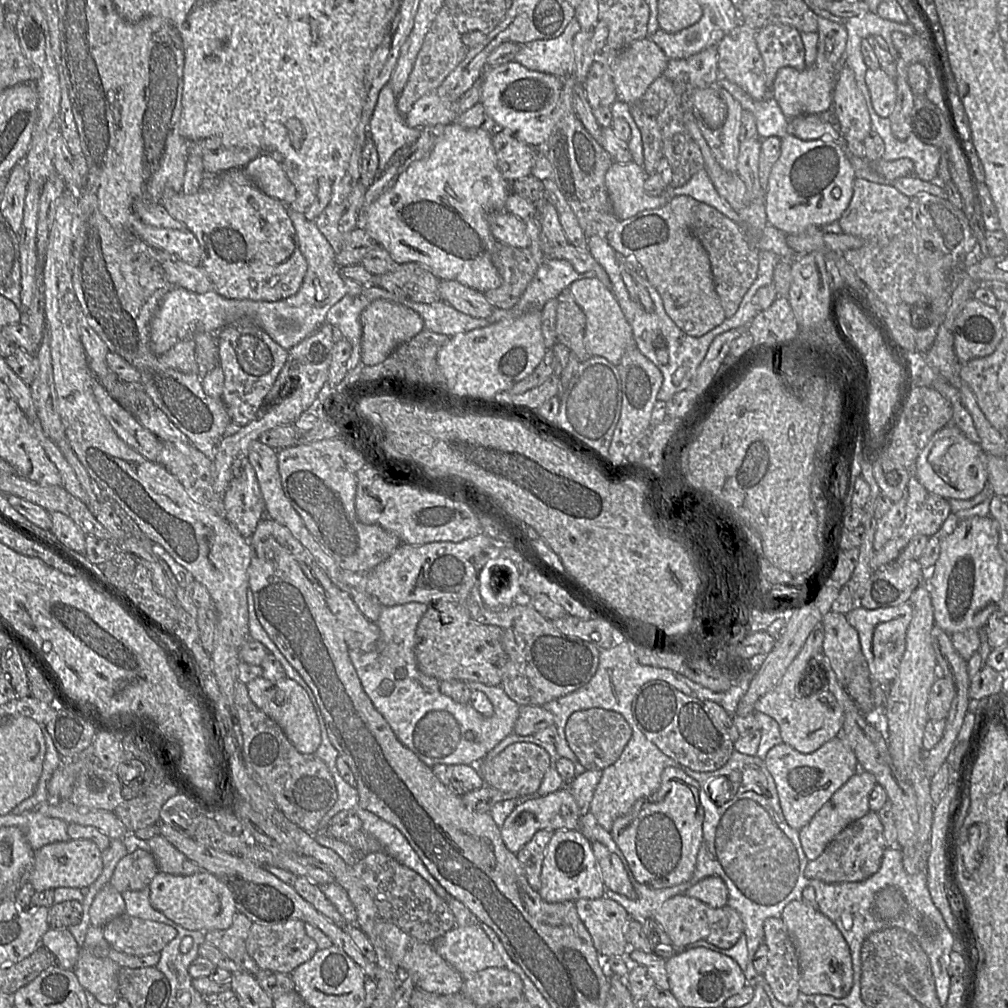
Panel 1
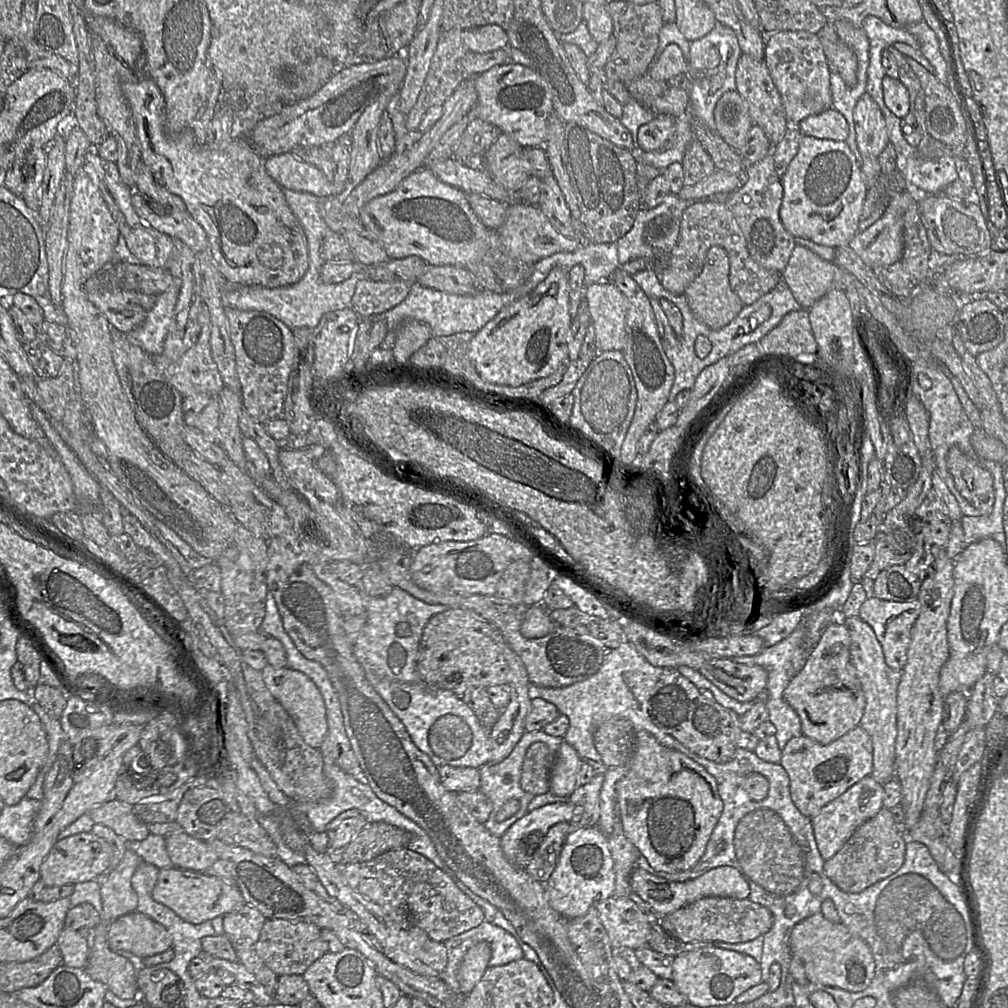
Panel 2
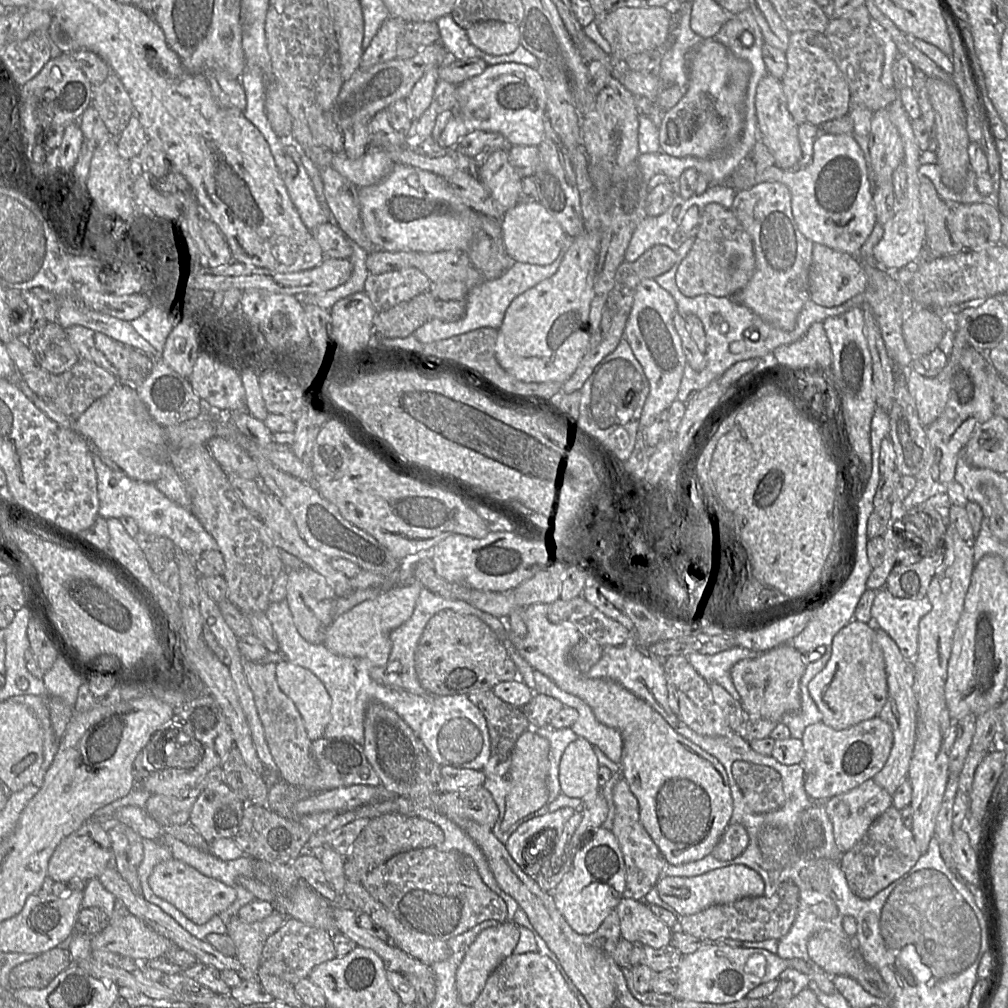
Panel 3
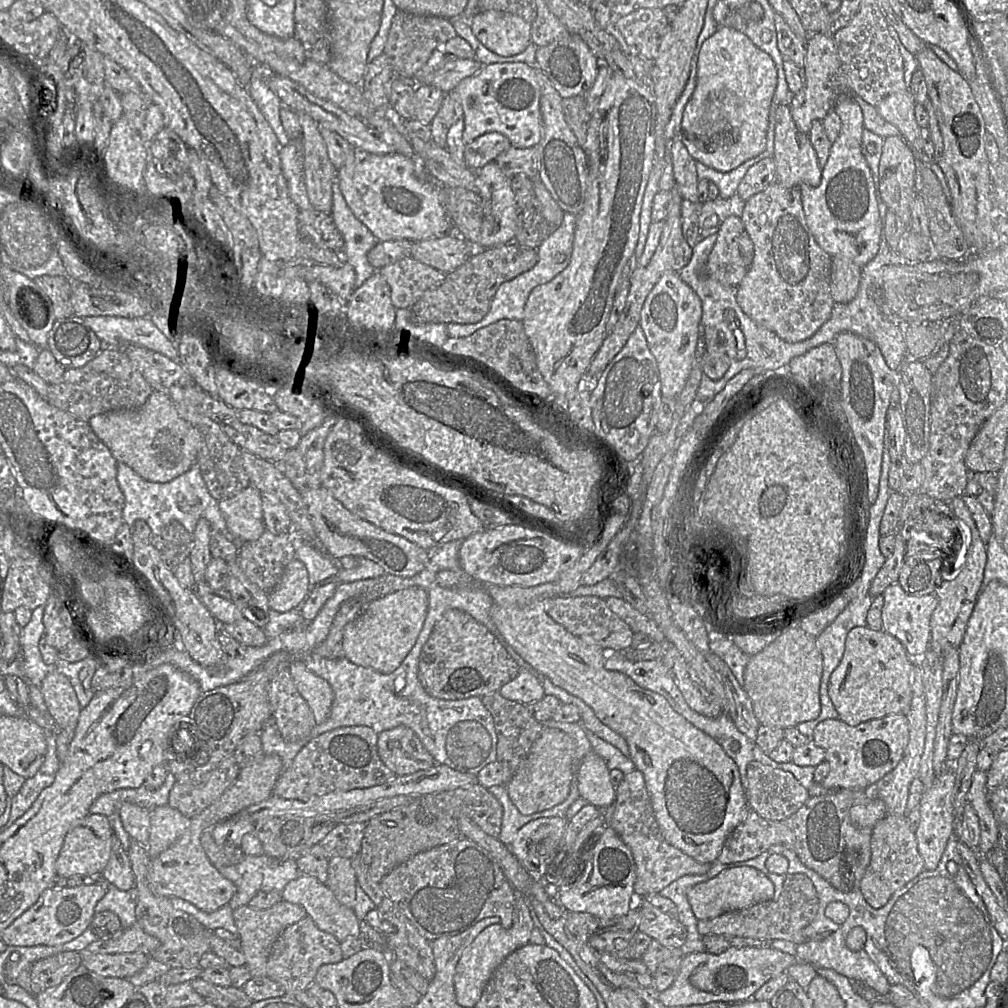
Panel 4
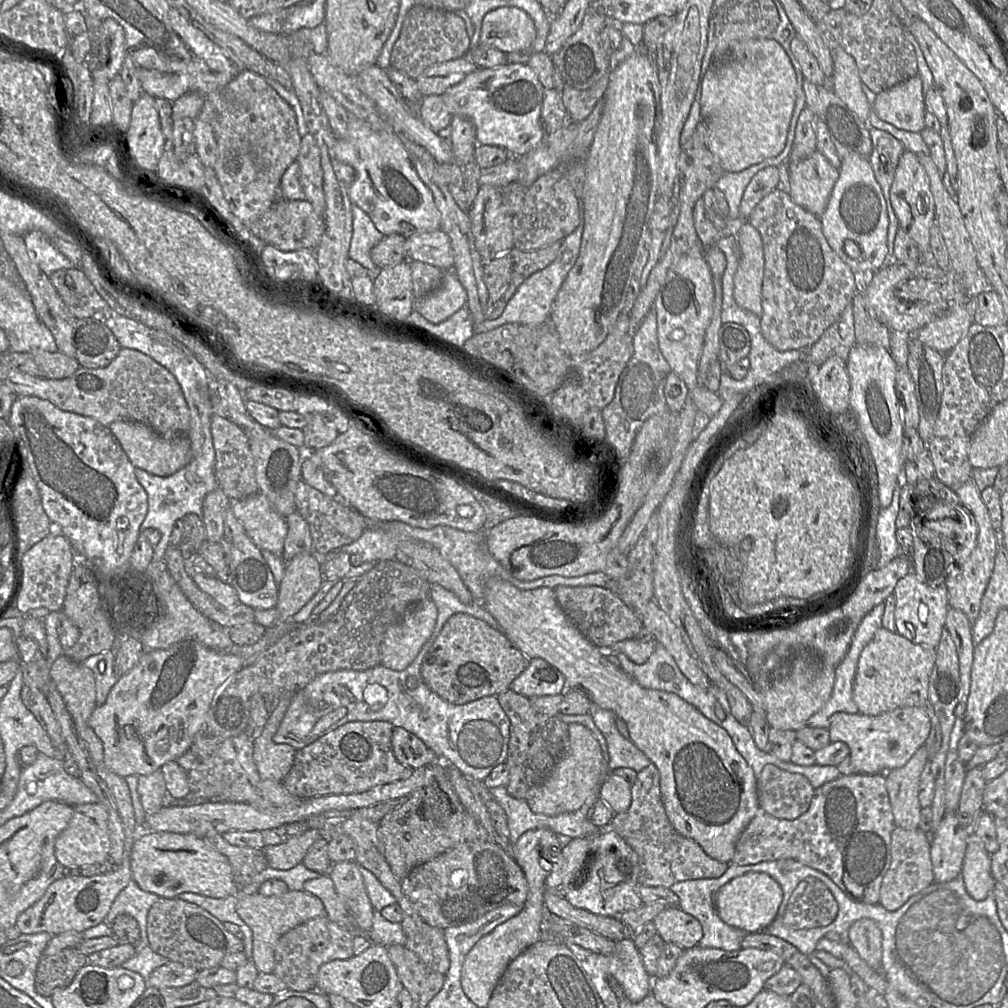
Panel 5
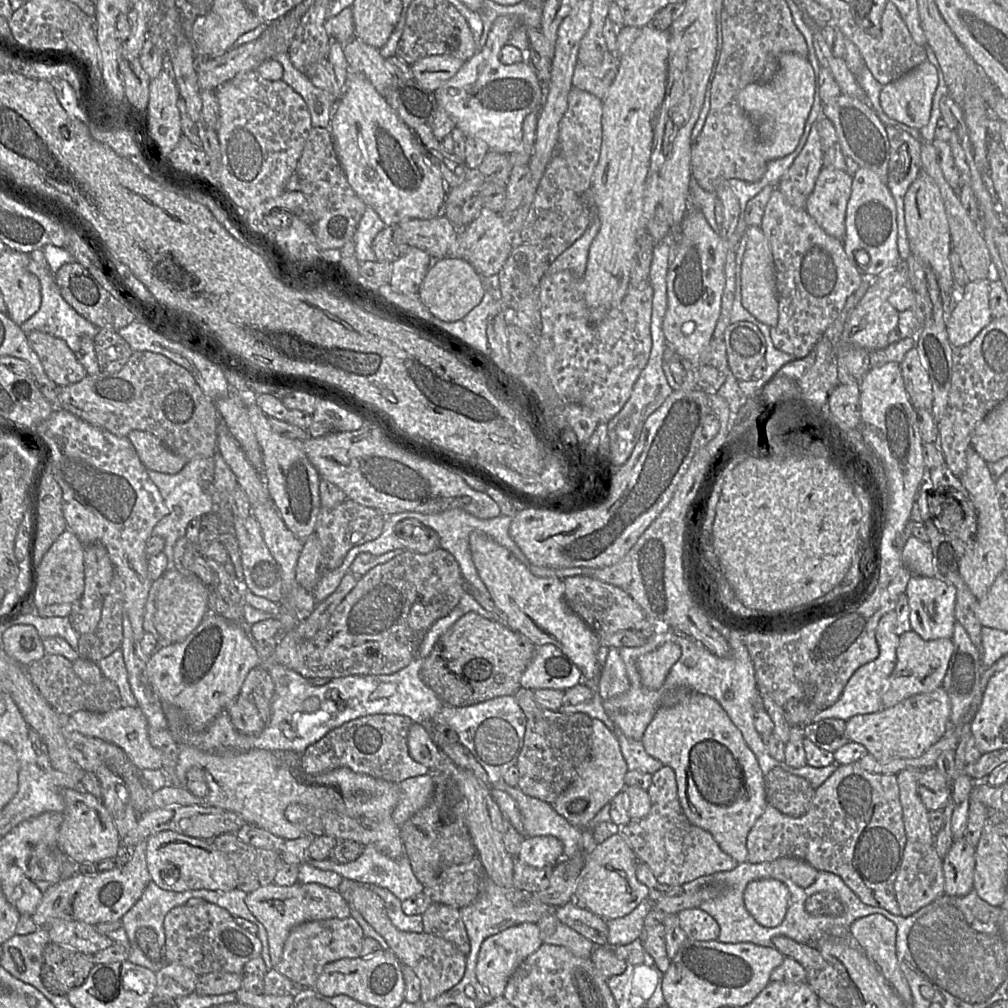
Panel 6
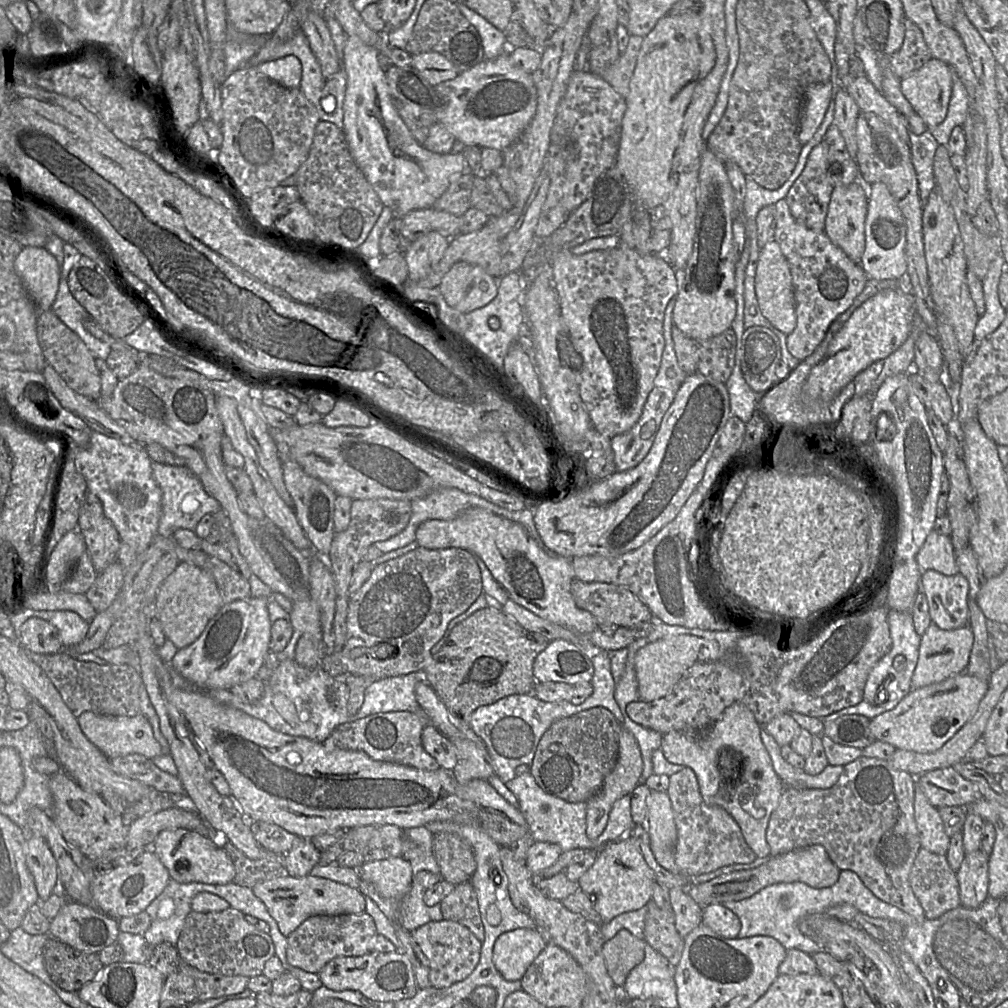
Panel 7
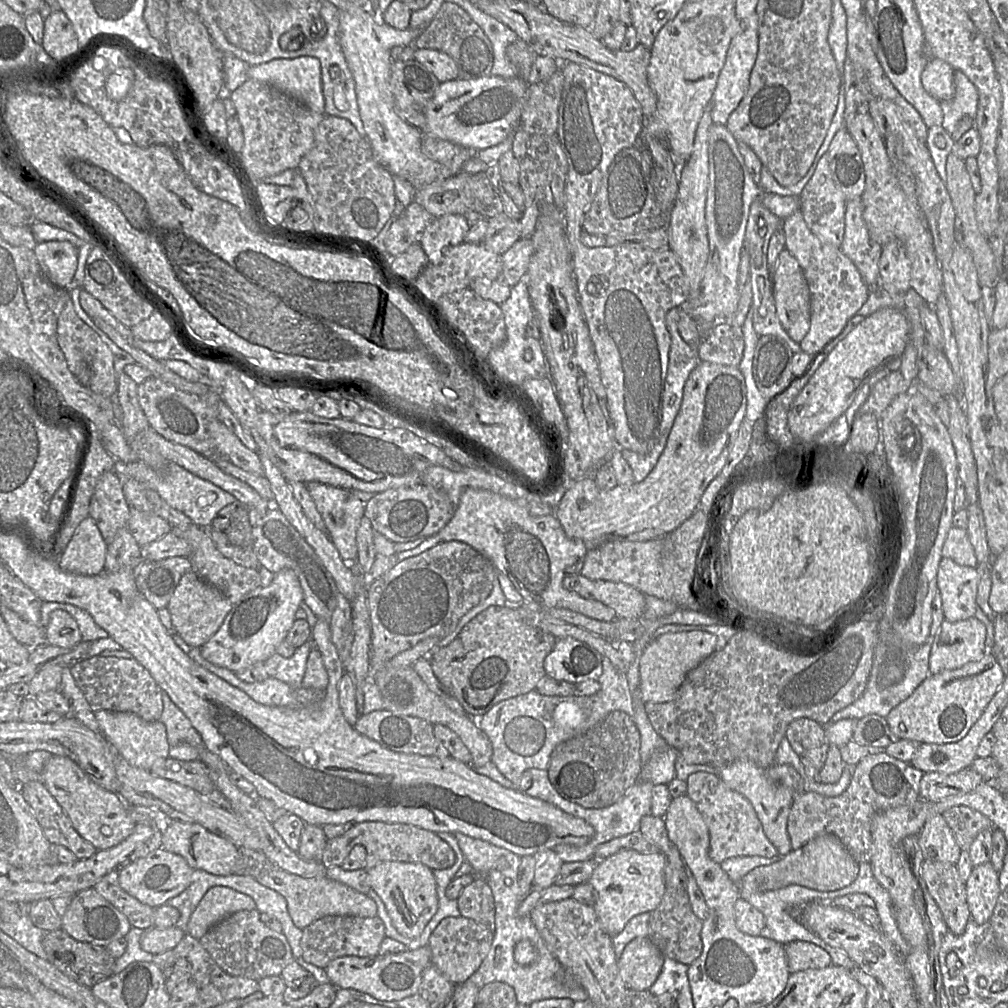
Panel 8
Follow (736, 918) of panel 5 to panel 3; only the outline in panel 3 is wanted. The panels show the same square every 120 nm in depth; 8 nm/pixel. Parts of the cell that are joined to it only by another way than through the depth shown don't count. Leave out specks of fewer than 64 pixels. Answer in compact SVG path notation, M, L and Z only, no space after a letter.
M732 865L709 871L695 877L661 877L652 890L657 890L658 895L666 909L673 911L677 916L696 914L713 905L729 904L746 897L760 897L764 895L765 885L761 876L754 870L743 865Z

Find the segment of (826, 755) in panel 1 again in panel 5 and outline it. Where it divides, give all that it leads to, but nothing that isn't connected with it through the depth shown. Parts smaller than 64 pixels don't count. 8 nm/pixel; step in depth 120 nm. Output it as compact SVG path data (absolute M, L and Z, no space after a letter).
M899 707L892 711L876 716L863 715L857 713L838 712L829 719L830 742L841 741L848 745L851 764L858 774L876 775L888 773L891 770L903 766L912 757L918 747L924 744L931 728L929 716L925 709L921 707Z

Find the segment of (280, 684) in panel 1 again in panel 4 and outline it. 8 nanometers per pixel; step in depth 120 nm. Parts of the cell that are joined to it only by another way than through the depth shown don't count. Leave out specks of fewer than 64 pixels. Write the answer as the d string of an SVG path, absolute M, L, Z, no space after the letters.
M302 659L291 662L288 670L298 692L313 712L315 724L321 724L332 707L334 693L331 686L326 680L310 671Z

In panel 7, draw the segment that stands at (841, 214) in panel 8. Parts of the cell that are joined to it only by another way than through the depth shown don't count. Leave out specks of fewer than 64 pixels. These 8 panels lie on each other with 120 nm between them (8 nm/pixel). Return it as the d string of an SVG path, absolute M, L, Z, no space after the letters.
M822 141L809 153L806 165L785 200L793 216L806 227L823 231L835 185L827 175L827 149Z

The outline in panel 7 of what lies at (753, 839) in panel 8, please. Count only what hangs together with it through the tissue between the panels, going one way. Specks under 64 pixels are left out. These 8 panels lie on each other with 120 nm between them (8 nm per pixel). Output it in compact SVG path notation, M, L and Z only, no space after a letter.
M681 770L671 775L666 793L671 801L677 828L674 858L682 875L695 878L721 867L749 864L757 859L732 816L723 808L707 805L703 801L692 770Z

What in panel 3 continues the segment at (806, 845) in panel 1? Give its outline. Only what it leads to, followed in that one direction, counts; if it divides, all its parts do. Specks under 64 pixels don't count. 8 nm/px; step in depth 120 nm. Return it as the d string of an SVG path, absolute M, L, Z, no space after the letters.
M872 779L865 781L864 783L860 784L856 788L851 789L850 791L848 791L846 793L834 796L834 797L828 799L827 801L825 801L825 802L815 802L815 803L824 803L824 808L826 810L826 813L827 813L827 815L828 815L828 817L829 817L829 819L832 823L835 843L836 843L838 849L841 851L841 853L845 853L848 850L850 850L863 837L863 835L867 832L867 830L872 825L872 823L877 818L879 818L890 806L892 806L891 795L889 795L884 789L879 787Z

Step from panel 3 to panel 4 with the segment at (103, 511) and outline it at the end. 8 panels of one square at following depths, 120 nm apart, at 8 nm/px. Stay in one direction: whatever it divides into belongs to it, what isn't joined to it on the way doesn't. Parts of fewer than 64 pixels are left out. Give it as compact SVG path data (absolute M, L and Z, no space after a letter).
M123 462L117 463L117 482L124 494L123 521L132 527L136 521L144 521L151 528L153 536L160 536L165 527L178 522L188 532L194 532L201 518L208 520L212 533L229 535L226 523L219 509L219 501L214 499L203 480L197 462L181 476L169 482L151 482L138 475Z

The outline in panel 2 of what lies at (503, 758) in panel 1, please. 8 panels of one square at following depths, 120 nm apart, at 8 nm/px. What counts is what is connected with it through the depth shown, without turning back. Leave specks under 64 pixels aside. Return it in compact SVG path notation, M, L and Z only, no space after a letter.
M536 742L526 751L520 785L522 789L534 797L549 791L549 775L554 765L555 753L545 744Z

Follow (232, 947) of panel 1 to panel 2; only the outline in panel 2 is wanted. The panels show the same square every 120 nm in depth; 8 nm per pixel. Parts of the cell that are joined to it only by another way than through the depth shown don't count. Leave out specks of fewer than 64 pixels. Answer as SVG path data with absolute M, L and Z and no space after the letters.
M244 905L239 911L223 916L223 932L229 938L238 961L256 977L269 995L273 995L278 976L253 951L266 920L257 909Z

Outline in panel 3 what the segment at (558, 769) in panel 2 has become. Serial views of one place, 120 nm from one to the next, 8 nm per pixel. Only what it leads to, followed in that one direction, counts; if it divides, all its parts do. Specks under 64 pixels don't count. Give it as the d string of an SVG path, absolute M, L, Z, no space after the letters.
M578 737L565 749L559 764L559 783L561 793L570 798L586 799L601 791L598 782L598 768L600 767L592 745L582 737Z

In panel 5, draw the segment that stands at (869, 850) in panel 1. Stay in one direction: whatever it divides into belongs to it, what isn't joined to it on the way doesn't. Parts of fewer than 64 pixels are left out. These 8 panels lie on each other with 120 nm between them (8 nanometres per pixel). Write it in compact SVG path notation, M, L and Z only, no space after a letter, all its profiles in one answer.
M896 826L891 833L892 860L880 887L879 904L889 911L899 909L912 896L935 882L930 857L931 842L929 834L906 830Z

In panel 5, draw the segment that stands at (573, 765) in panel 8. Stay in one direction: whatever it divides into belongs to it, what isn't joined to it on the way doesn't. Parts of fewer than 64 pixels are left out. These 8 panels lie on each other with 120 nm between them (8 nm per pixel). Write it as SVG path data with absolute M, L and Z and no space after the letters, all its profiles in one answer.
M507 689L497 695L497 699L509 718L510 738L508 755L505 763L509 768L509 783L506 786L510 795L518 799L524 799L527 791L540 784L554 768L558 760L563 756L568 747L568 726L557 715L549 716L539 712L532 703L532 699Z

